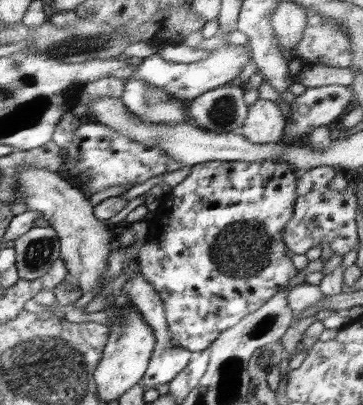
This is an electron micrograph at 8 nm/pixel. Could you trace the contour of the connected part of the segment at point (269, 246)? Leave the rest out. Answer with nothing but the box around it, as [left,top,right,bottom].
[138,161,304,354]

